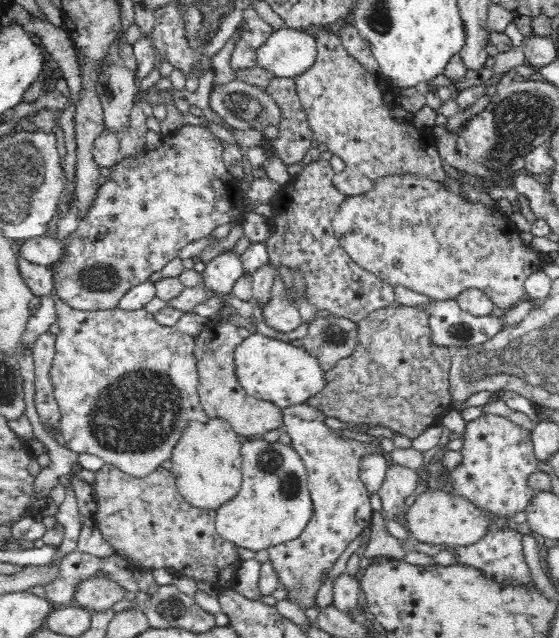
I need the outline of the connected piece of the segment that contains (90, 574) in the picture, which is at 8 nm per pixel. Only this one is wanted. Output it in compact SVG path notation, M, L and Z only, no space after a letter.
M78 550L72 551L72 554L66 554L62 558L58 566L59 571L57 575L50 579L46 584L47 598L54 607L70 607L77 606L76 594L78 594L78 586L90 578L101 578L102 580L110 580L119 584L127 591L138 592L139 587L134 579L133 567L130 566L128 561L118 554L105 557L97 557Z

